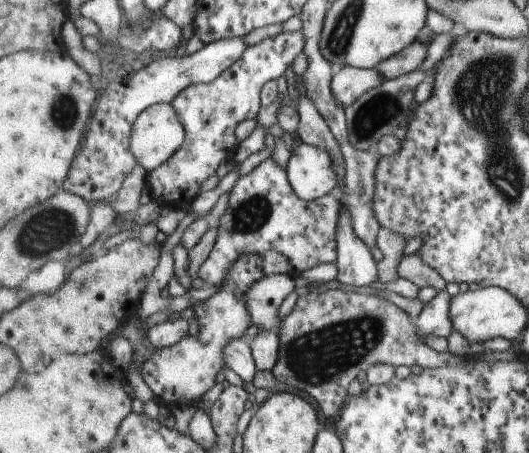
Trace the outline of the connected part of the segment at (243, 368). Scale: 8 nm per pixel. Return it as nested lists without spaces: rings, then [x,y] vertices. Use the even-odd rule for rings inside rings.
[[[246,338],[232,341],[225,351],[227,366],[250,388],[258,367],[251,349],[251,342]]]

